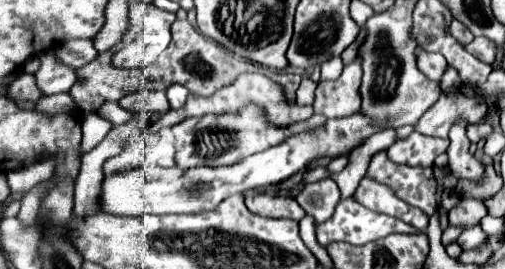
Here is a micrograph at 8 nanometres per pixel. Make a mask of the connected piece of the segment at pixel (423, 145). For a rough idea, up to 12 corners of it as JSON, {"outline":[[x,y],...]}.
{"outline":[[412,133],[394,143],[394,163],[432,167],[448,139]]}

